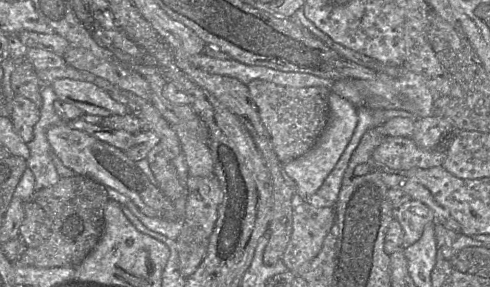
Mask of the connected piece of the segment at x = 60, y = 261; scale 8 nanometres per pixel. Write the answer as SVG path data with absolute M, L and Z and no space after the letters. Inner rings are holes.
M75 174L62 177L53 186L34 191L31 200L35 201L45 211L51 220L49 237L37 247L26 247L17 259L16 264L36 268L75 267L93 250L103 231L104 207L108 201L106 187L90 177Z

